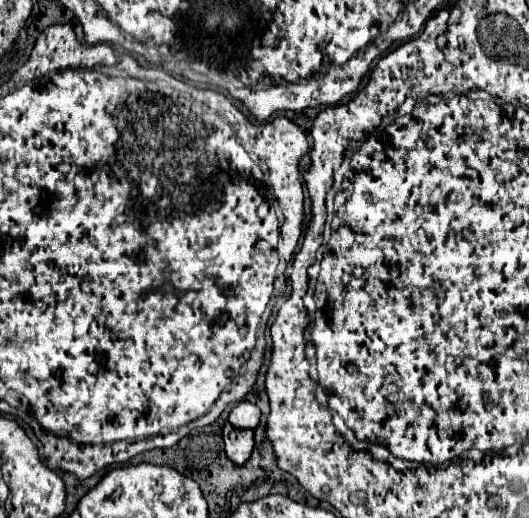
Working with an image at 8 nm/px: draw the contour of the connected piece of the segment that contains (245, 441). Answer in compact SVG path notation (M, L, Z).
M226 422L226 426L222 428L222 436L224 436L224 444L226 444L226 454L228 458L242 466L254 450L254 432L252 430L234 430L234 426L230 426Z

